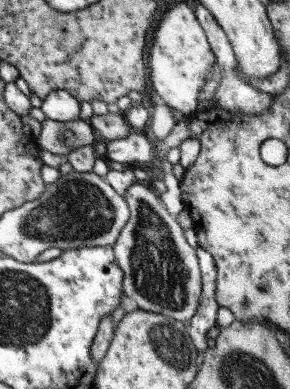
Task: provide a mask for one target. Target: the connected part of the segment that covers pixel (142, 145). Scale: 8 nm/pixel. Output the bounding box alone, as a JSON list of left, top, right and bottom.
[103,129,155,167]

